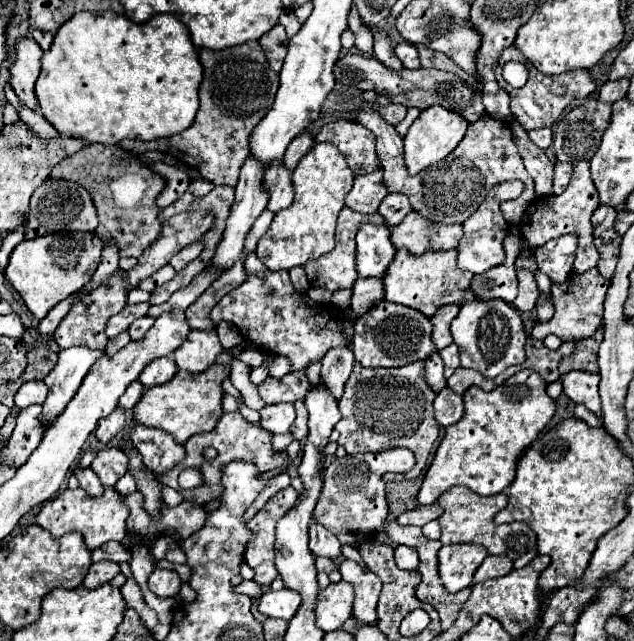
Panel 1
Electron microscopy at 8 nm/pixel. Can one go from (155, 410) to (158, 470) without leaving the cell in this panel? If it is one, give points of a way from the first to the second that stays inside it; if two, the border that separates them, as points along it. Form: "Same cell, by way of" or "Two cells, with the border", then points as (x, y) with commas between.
Two cells, with the border (130, 419), (132, 421), (135, 421), (138, 425), (148, 426), (154, 429), (162, 430), (164, 433), (170, 434), (178, 445), (184, 445)

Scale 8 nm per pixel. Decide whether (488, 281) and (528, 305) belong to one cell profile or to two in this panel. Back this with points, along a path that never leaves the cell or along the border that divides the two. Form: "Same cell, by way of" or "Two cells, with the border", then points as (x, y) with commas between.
Two cells, with the border (513, 303), (513, 300), (515, 300), (518, 294), (518, 278), (516, 275), (515, 268)

